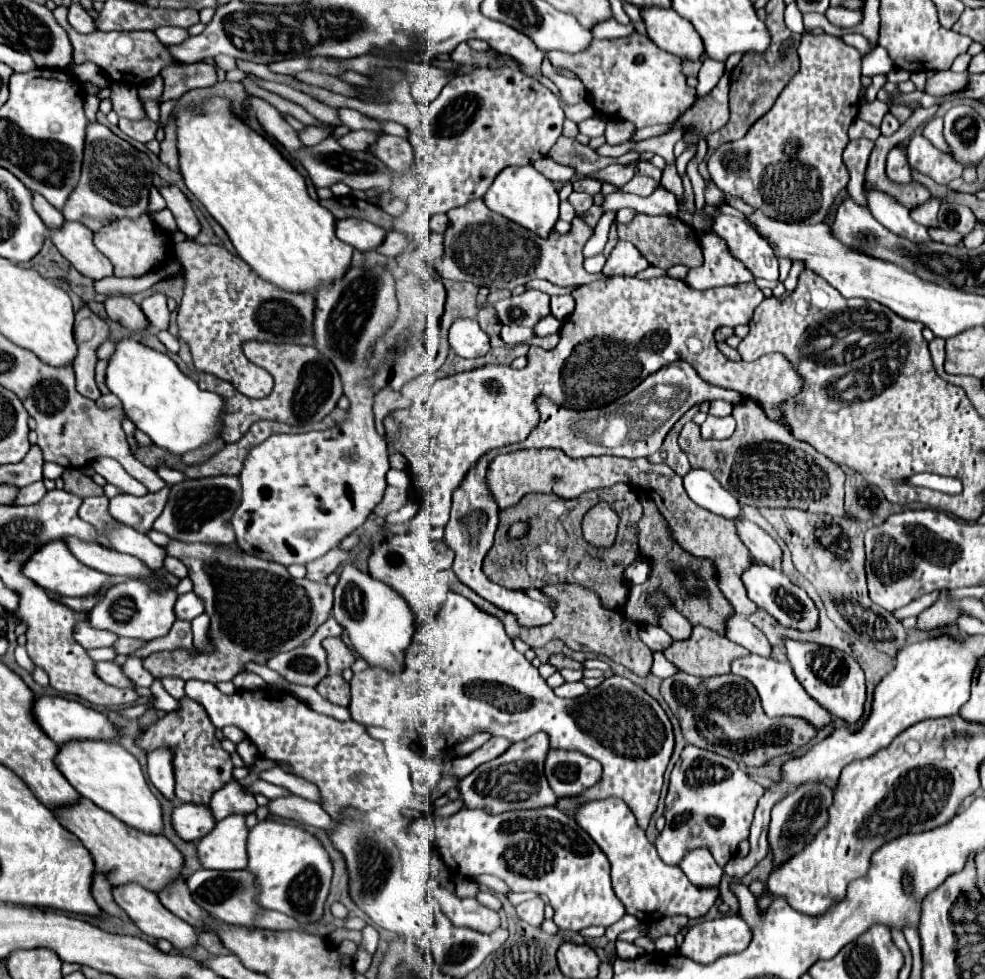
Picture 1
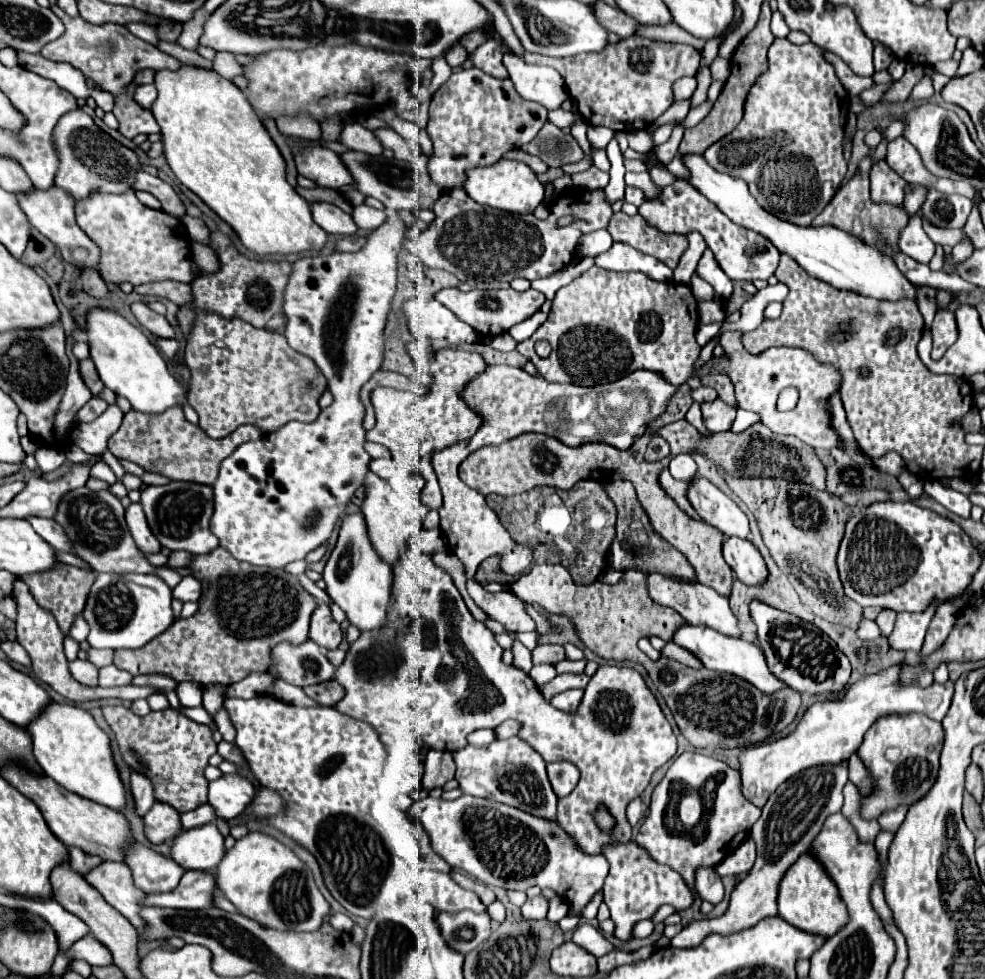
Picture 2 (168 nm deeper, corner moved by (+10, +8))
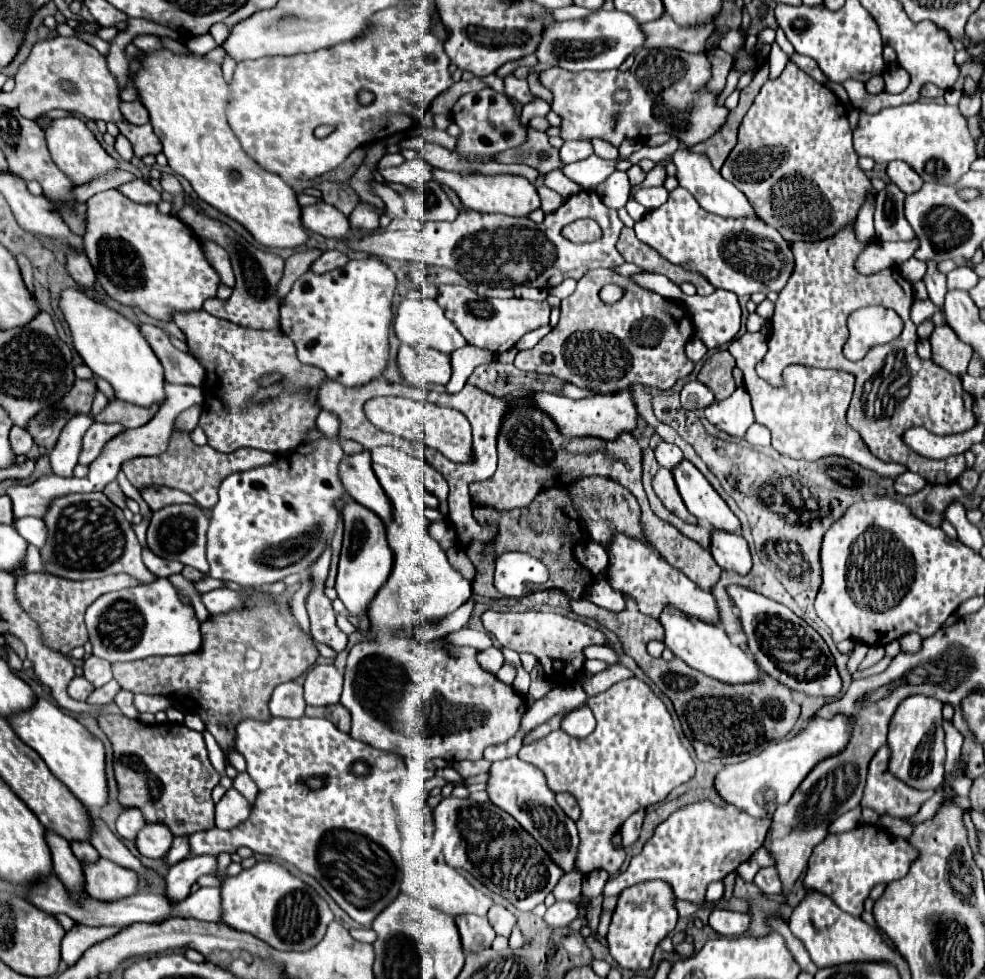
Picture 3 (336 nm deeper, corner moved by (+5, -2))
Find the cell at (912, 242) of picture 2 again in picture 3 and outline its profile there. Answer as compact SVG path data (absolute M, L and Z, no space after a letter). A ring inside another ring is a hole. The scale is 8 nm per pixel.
M929 262L927 264L929 270L923 278L925 286L927 286L927 292L929 292L929 300L941 308L943 312L943 300L945 300L945 292L947 292L947 276L937 272L937 264L935 262Z

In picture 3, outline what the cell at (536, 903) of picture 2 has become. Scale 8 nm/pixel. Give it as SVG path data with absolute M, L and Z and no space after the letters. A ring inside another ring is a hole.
M555 902L547 914L545 914L545 922L549 926L569 926L573 920L577 920L581 916L581 906L575 902Z

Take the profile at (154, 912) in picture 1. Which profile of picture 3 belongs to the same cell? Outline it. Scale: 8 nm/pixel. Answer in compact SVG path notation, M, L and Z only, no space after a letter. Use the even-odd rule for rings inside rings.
M99 858L95 862L81 862L83 866L83 888L89 896L113 902L137 892L137 874L129 868L117 866L111 860Z

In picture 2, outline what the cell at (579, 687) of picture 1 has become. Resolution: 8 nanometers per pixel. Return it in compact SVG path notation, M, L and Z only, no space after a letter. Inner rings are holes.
M574 688L574 690L566 690L566 692L560 692L560 694L556 694L556 696L552 696L552 704L556 706L556 708L562 708L562 710L566 710L566 712L572 712L572 710L576 710L576 706L580 704L580 698L582 698L582 688Z

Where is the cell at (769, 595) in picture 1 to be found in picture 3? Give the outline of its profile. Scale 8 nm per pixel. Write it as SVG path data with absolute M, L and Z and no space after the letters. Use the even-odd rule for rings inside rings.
M713 530L709 552L711 552L713 560L723 570L749 574L749 570L753 566L749 546L743 540L743 536L739 536L739 534L731 534L731 532L725 532L725 530Z

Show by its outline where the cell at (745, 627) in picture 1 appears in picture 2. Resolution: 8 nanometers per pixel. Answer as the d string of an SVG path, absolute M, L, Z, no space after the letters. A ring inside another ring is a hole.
M648 574L648 588L650 588L650 596L658 604L674 608L676 612L680 612L680 616L686 622L690 622L694 626L706 626L706 628L712 628L716 632L722 632L722 634L734 636L734 638L738 638L742 634L738 628L738 618L728 606L728 598L720 596L718 592L714 592L712 588L706 588L700 582L686 582L686 580L678 580L678 578L670 578L670 576L662 576L662 574Z

